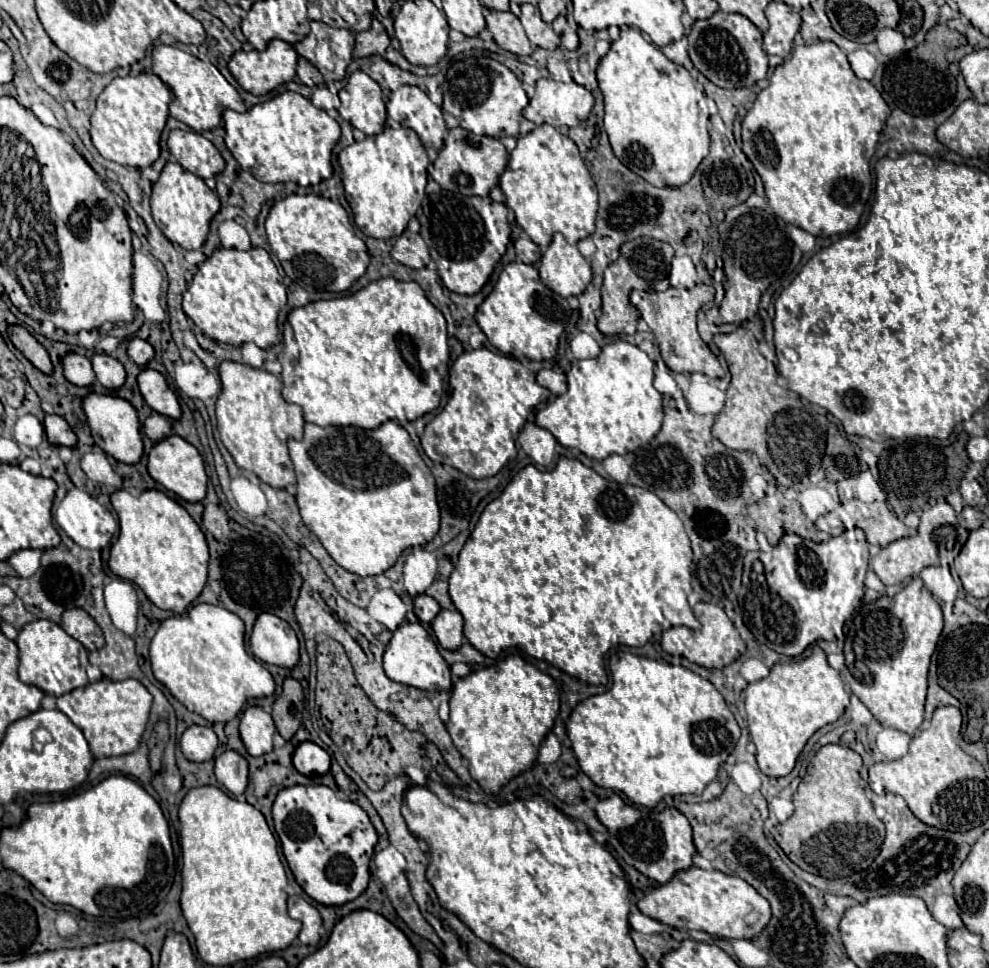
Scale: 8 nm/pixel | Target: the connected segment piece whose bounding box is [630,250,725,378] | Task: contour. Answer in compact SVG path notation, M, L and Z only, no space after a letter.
M674 250L674 257L670 266L669 290L665 290L665 292L635 290L630 295L630 302L639 310L642 319L648 324L651 332L655 334L655 342L661 350L661 356L673 372L683 372L683 374L701 372L709 378L723 378L725 372L723 372L717 356L709 350L709 346L701 340L701 336L697 332L697 310L703 304L707 304L713 296L711 286L705 286L705 284L712 284L712 277L702 264L701 254L699 254L697 262L693 258L691 258L691 262L695 266L695 284L703 284L703 288L699 288L699 290L695 288L693 292L689 292L692 286L675 286L671 280L671 270L673 270L675 258L691 258L691 256L687 256L687 254L677 256Z

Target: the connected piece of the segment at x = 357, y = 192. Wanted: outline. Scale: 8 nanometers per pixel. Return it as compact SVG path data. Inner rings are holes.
M385 128L373 138L355 142L339 152L345 194L351 198L351 212L357 228L371 238L397 238L427 198L427 152L409 128Z

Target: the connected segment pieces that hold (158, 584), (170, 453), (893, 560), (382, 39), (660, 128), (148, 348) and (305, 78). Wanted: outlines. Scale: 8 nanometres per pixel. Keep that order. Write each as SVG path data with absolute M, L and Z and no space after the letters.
M117 490L111 494L111 504L119 516L119 538L109 558L111 572L135 582L157 608L183 614L207 582L209 546L203 530L177 500L161 490L141 490L139 496Z
M167 436L163 440L159 440L149 456L147 456L147 470L151 474L153 480L157 480L159 484L163 484L169 492L181 496L187 502L201 502L205 498L205 490L207 490L207 474L205 474L205 466L203 466L203 458L197 452L197 448L193 444L189 444L187 440L183 440L181 436Z
M943 500L937 502L933 508L929 508L927 512L923 512L917 536L913 536L913 538L901 538L897 542L891 542L887 548L883 548L873 558L873 570L879 576L879 580L883 584L887 584L887 586L897 586L897 584L903 584L911 576L919 576L925 566L939 564L941 558L939 558L939 546L935 542L935 530L941 528L941 526L959 526L955 522L957 522L955 510L947 502L943 502Z
M373 20L371 30L357 32L353 56L355 58L365 58L365 56L373 56L373 54L383 56L387 48L389 48L387 32L385 32L385 28L383 28L383 24L379 20Z
M623 26L619 40L611 44L609 52L601 58L597 66L599 88L605 96L605 130L609 134L609 142L613 146L615 156L631 172L639 174L643 180L659 188L683 186L691 180L693 172L697 170L702 173L701 179L702 176L709 178L709 172L717 160L731 162L734 156L727 135L711 135L711 132L723 132L724 124L719 116L717 105L705 94L703 84L683 68L685 61L690 59L687 50L687 37L671 42L665 48L657 48L639 30Z
M131 338L129 340L129 346L127 346L127 354L131 356L131 360L135 362L135 364L139 364L139 366L143 366L143 364L147 364L151 358L153 358L153 346L147 342L147 340L143 340L143 338Z
M299 58L299 64L297 64L297 78L299 78L305 86L309 86L309 88L319 88L319 86L325 84L321 72L319 72L309 60L305 60L305 58Z

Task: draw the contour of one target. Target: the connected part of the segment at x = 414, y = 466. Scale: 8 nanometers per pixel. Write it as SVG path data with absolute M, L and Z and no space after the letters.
M389 420L389 422L381 424L375 430L363 430L363 428L353 428L353 426L347 426L347 428L343 428L343 426L339 426L339 428L337 426L321 428L321 426L315 426L315 424L305 424L305 436L303 436L303 440L301 442L289 440L287 446L289 446L289 454L291 454L291 460L293 460L293 466L295 466L295 474L297 474L297 506L301 510L303 524L321 540L321 544L329 552L329 556L341 568L345 568L345 570L361 576L361 578L365 578L365 576L377 576L377 574L389 570L397 562L397 558L401 556L401 552L405 548L425 546L439 532L439 506L437 506L435 478L433 478L431 470L427 468L427 464L423 462L423 458L419 456L419 452L415 448L415 444L411 442L411 436L407 434L407 430L401 428L397 422Z

